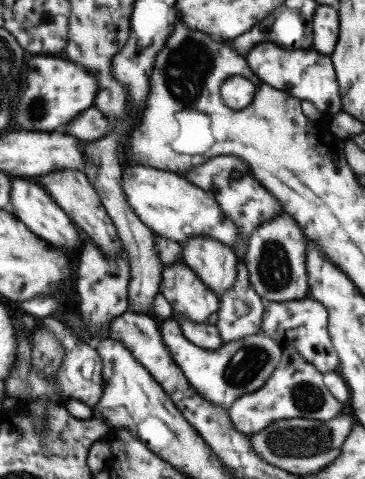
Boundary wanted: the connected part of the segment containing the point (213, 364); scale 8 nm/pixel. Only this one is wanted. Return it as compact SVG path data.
M171 317L159 321L158 329L163 347L189 386L205 401L223 407L225 411L240 396L261 388L281 359L281 346L261 331L237 341L221 342L221 347L215 350L204 350L183 338L179 325Z

